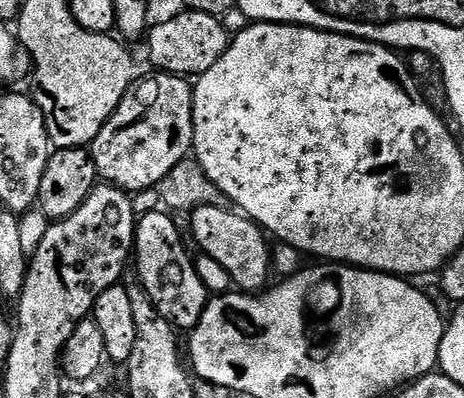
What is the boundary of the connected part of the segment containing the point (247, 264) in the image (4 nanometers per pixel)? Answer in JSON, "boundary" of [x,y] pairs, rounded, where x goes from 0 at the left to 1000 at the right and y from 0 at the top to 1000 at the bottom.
{"boundary":[[[450,518],[409,530],[407,548],[412,588],[431,618],[427,626],[468,653],[468,663],[476,663],[476,673],[494,683],[500,711],[517,731],[558,734],[578,716],[575,688],[586,686],[586,631],[580,613],[575,618],[580,598],[539,548],[498,523],[478,528]]]}

